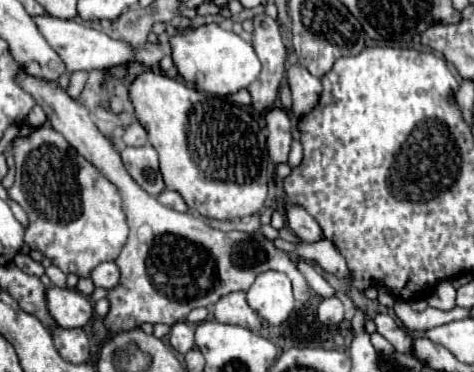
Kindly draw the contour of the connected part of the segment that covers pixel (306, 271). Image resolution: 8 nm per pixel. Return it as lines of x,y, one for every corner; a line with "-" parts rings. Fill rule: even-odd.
297,260
297,264
299,264
299,270
303,272
305,280
309,282
309,286
311,286
319,296
333,296
333,294
335,294
335,290
331,288
331,284
321,276
321,272
315,270
313,264
307,264
305,260

